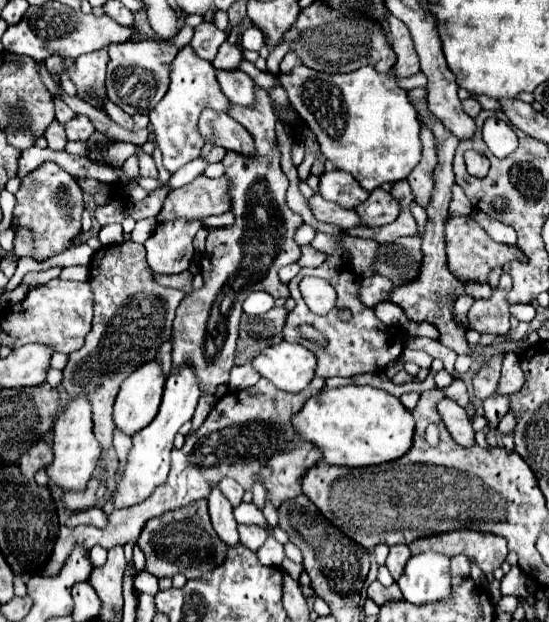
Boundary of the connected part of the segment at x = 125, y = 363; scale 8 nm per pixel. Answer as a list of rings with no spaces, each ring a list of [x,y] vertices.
[[[134,241],[94,251],[88,283],[94,293],[92,329],[86,335],[84,347],[70,353],[60,389],[70,397],[76,397],[80,391],[90,397],[94,435],[98,437],[102,449],[110,449],[114,431],[112,407],[120,383],[128,377],[128,373],[138,369],[138,365],[156,357],[160,345],[172,335],[174,313],[186,293],[158,285],[148,269],[144,245]]]

